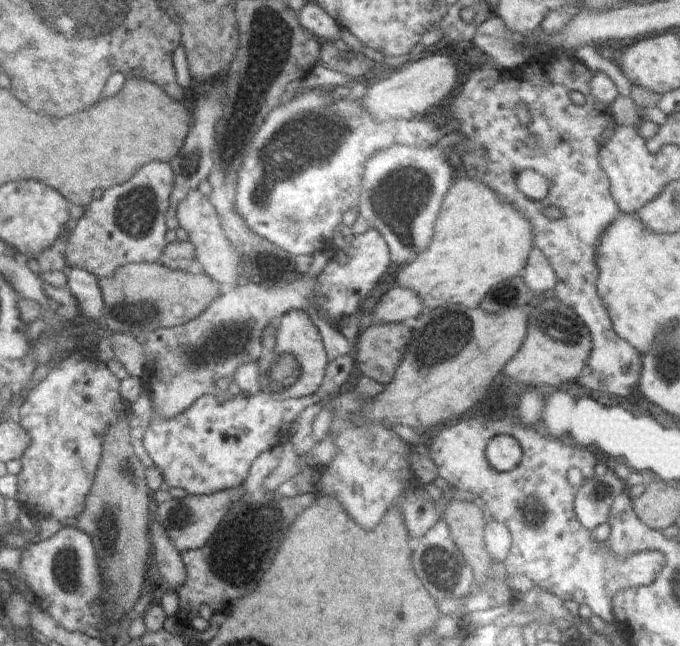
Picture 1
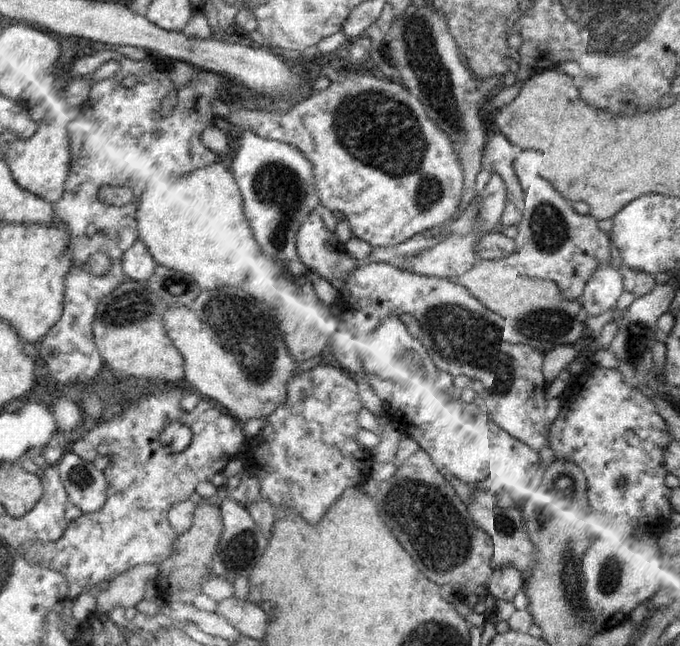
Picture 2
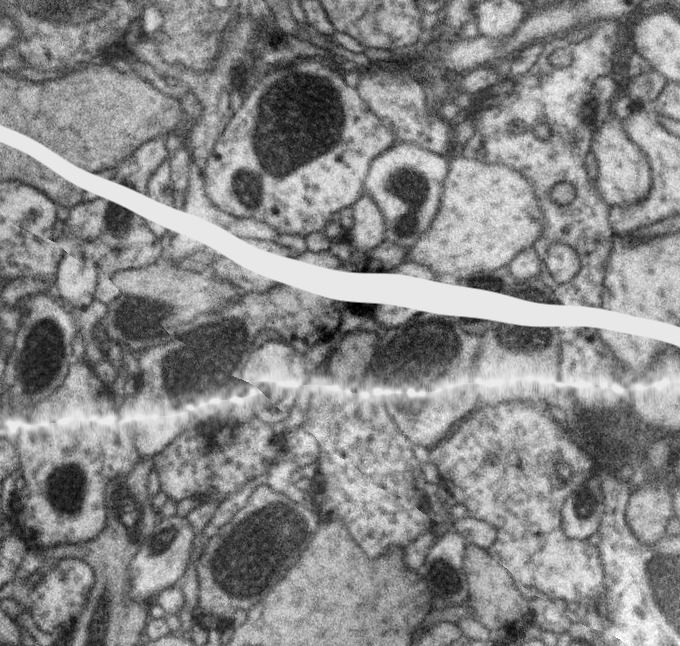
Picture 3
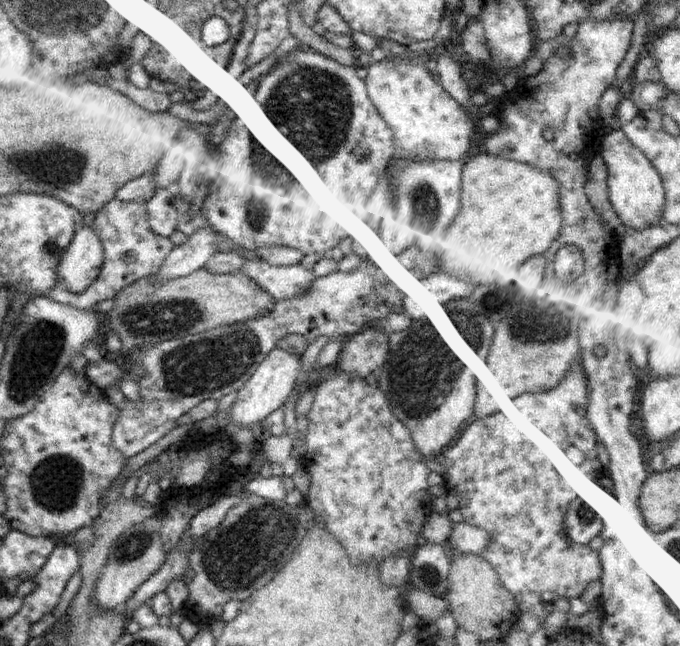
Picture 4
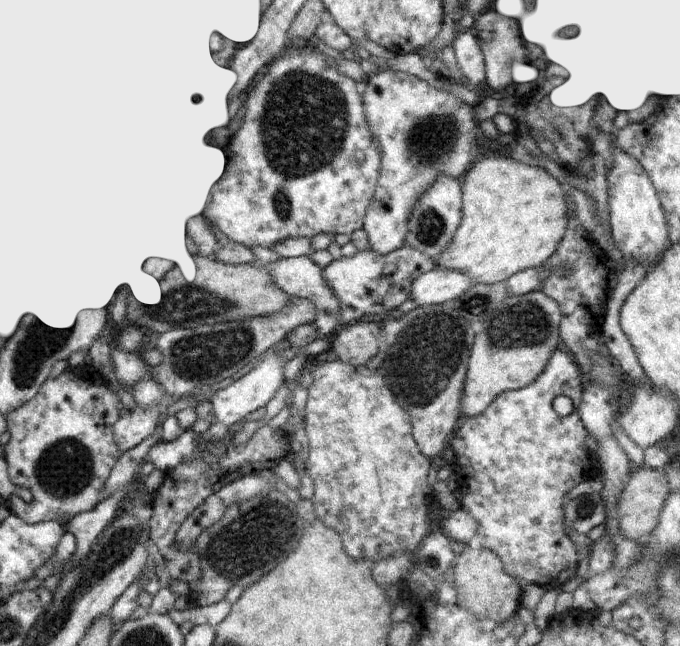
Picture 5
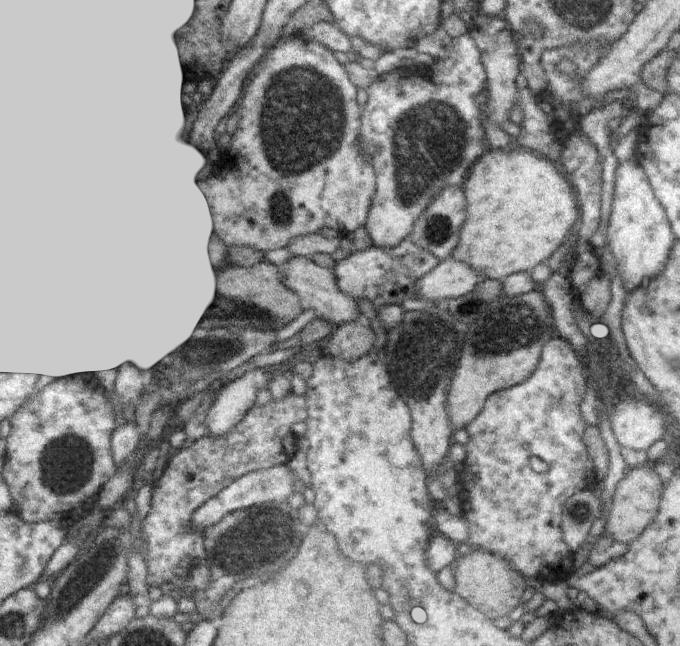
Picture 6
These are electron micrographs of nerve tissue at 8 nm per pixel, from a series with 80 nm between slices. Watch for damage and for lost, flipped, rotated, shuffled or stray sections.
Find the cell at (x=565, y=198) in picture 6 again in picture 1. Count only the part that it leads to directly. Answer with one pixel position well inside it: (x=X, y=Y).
(x=478, y=240)

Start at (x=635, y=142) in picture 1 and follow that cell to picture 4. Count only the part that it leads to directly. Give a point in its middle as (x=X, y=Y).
(x=636, y=189)

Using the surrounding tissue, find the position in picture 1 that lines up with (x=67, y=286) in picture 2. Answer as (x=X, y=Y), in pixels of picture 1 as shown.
(x=608, y=301)

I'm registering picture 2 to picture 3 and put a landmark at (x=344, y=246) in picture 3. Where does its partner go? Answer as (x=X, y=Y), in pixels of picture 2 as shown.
(x=333, y=255)

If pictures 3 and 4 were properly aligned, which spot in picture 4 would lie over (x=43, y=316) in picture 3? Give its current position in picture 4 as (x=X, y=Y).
(x=41, y=314)

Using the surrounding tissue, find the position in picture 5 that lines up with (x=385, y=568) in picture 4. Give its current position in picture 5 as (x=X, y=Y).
(x=389, y=555)

